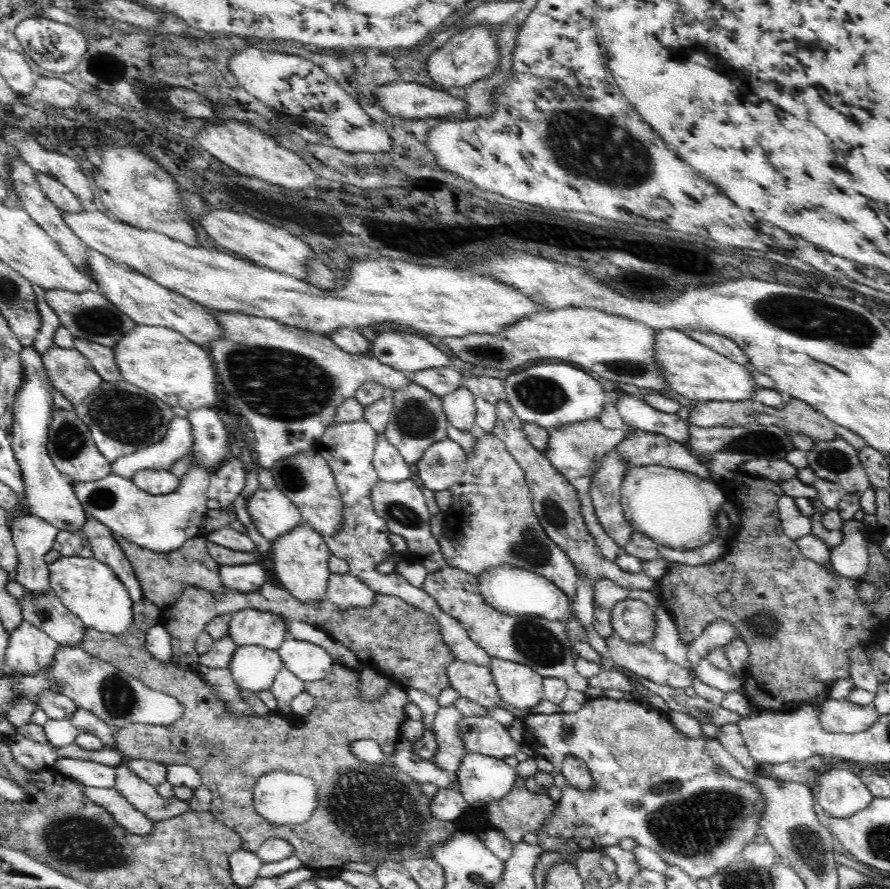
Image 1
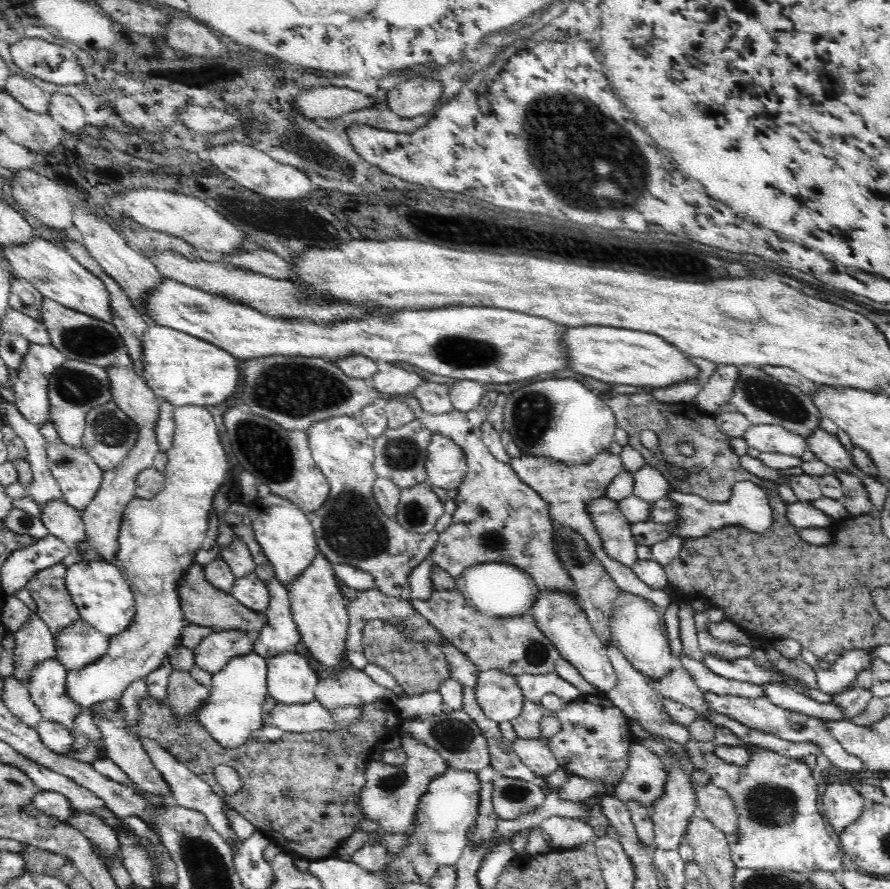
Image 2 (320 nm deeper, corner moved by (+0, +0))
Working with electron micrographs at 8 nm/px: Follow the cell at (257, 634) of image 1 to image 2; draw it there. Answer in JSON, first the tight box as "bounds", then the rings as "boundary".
{"bounds":[194,629,256,674],"boundary":[[[240,629],[214,631],[194,648],[195,665],[213,674],[222,671],[232,658],[254,651],[256,634]]]}

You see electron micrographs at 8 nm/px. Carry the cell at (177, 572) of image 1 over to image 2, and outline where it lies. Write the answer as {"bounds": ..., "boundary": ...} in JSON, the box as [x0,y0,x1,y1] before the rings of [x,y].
{"bounds":[177,560,267,633],"boundary":[[[194,560],[189,569],[179,578],[177,582],[177,597],[179,598],[183,617],[186,623],[204,625],[215,631],[228,629],[240,629],[257,633],[265,627],[267,616],[265,612],[254,611],[240,603],[231,592],[216,588],[206,577],[205,566]]]}

